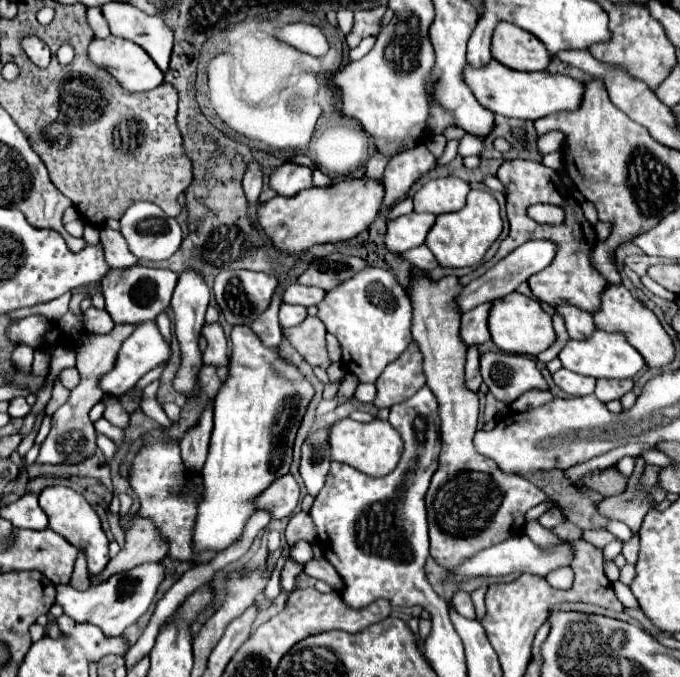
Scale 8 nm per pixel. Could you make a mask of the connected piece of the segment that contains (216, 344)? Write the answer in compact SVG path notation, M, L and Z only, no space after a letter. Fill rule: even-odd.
M205 322L201 328L201 334L207 338L207 350L203 354L203 362L211 366L227 366L227 338L223 334L223 328L219 322Z

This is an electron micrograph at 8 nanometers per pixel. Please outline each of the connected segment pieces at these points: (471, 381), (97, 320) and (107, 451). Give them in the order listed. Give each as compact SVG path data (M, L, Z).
M472 346L467 350L465 364L465 383L466 386L473 392L478 392L482 383L482 378L479 370L478 346Z
M93 306L83 316L87 320L87 332L89 334L107 334L115 326L115 322L111 320L111 316L105 310L97 310Z
M97 432L97 446L103 450L103 454L105 454L107 460L113 458L113 454L115 454L115 444L113 444L107 436L103 436L103 434L99 434L99 432Z

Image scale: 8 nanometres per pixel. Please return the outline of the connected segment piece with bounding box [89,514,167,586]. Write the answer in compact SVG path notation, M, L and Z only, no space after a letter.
M139 514L133 516L129 528L127 528L127 542L125 548L109 560L107 568L99 576L89 576L91 584L101 584L107 576L115 576L115 572L129 572L131 568L145 564L145 562L159 562L167 554L165 542L153 528L153 522L147 518L141 518Z

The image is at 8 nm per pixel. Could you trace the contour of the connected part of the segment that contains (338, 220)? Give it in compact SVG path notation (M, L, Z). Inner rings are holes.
M353 178L331 184L331 188L309 188L293 198L275 196L273 200L259 206L259 224L271 236L273 244L281 252L297 254L309 250L315 244L351 240L363 230L367 230L383 204L385 186L383 180L373 178Z

